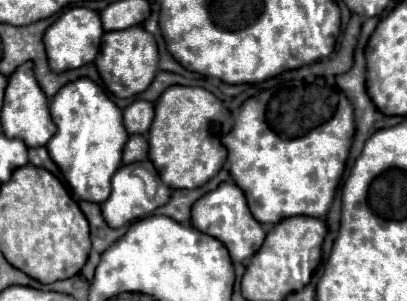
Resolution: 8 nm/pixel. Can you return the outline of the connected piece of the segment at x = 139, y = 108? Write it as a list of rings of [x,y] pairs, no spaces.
[[[135,100],[131,106],[127,106],[123,112],[127,132],[129,134],[141,132],[145,136],[149,132],[149,124],[153,122],[153,112],[155,112],[153,104],[147,100]]]

